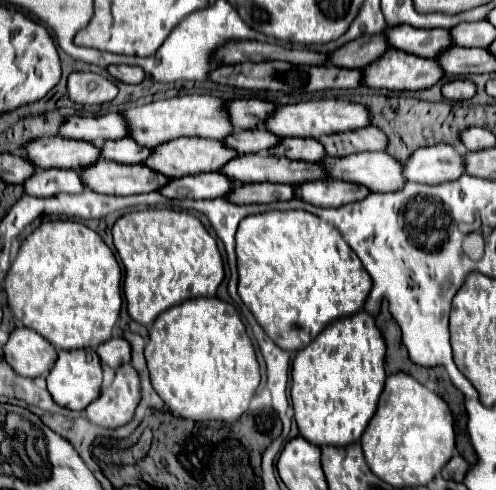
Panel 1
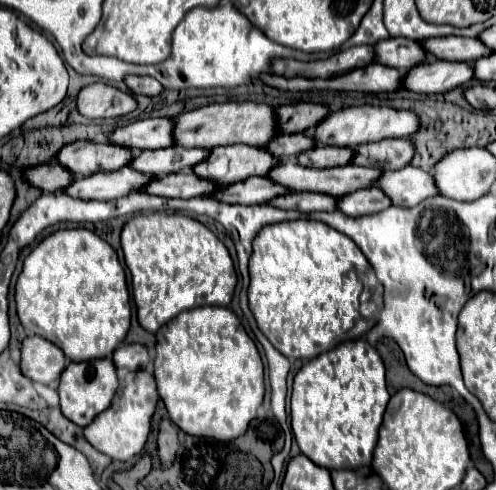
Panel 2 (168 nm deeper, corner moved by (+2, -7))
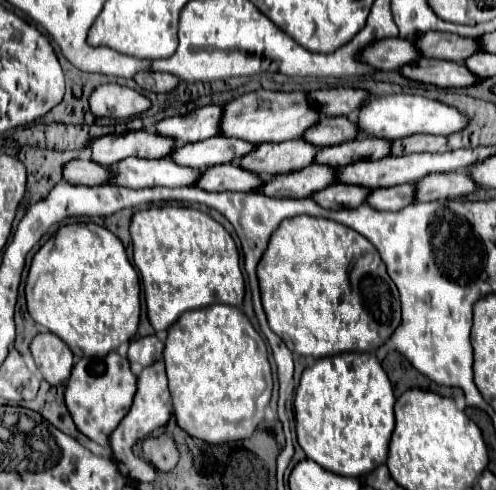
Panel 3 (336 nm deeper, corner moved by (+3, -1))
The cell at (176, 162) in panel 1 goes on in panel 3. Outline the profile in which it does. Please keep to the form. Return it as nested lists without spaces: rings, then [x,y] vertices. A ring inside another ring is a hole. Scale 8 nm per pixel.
[[[284,141],[284,143],[260,143],[260,149],[252,157],[240,161],[246,169],[256,169],[256,173],[268,173],[268,177],[280,173],[300,171],[314,163],[318,147],[304,141]]]

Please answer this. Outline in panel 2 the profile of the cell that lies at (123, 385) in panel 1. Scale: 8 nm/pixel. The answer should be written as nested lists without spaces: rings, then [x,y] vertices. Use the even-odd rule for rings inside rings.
[[[139,369],[133,373],[125,375],[125,387],[121,389],[119,395],[115,395],[113,403],[109,409],[105,409],[103,413],[99,413],[93,423],[89,423],[83,433],[89,439],[89,443],[99,449],[101,453],[109,455],[111,459],[117,461],[129,461],[133,455],[137,455],[149,435],[149,419],[155,411],[157,405],[157,387],[155,387],[155,379],[149,371]]]

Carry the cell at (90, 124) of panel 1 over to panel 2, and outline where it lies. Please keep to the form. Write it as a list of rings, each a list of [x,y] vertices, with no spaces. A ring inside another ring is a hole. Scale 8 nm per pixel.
[[[143,119],[117,127],[113,133],[109,133],[109,143],[127,147],[131,151],[163,149],[173,145],[173,135],[167,119]]]

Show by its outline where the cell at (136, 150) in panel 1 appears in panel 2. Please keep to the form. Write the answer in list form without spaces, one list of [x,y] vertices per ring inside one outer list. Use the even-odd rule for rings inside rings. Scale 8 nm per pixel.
[[[165,147],[165,149],[153,149],[153,151],[141,151],[131,161],[129,167],[133,167],[139,173],[149,175],[171,175],[179,171],[187,171],[193,167],[193,163],[199,163],[205,159],[209,149],[185,149],[185,147]]]

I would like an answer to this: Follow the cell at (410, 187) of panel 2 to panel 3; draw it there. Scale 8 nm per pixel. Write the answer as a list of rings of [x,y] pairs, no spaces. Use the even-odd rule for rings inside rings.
[[[434,173],[418,181],[416,201],[436,201],[436,199],[456,199],[476,193],[480,185],[466,173]]]

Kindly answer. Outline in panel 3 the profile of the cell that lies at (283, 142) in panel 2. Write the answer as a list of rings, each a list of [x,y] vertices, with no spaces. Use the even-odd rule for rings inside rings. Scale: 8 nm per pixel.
[[[324,117],[320,123],[316,123],[312,129],[308,129],[304,139],[318,147],[330,147],[330,145],[344,143],[348,139],[354,139],[354,137],[358,137],[358,133],[360,133],[360,129],[358,129],[356,121],[352,121],[348,117]]]

